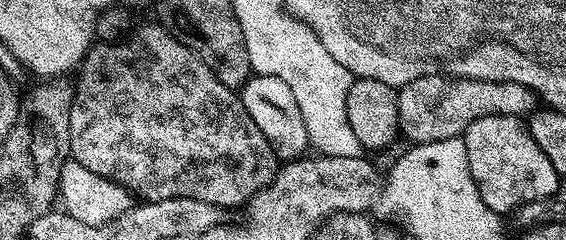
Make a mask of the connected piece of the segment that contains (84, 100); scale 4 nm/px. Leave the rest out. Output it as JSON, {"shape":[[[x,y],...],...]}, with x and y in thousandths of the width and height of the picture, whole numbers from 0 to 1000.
{"shape":[[[267,88],[260,113],[251,113],[242,129],[244,117],[214,179],[168,175],[136,283],[138,329],[134,325],[131,346],[127,521],[124,525],[124,658],[134,667],[141,688],[148,688],[148,704],[186,746],[194,746],[201,763],[210,763],[224,796],[240,813],[244,804],[251,813],[247,821],[253,833],[267,846],[284,829],[345,829],[373,846],[380,871],[417,858],[422,867],[451,800],[472,779],[484,750],[495,667],[486,646],[481,604],[473,604],[473,588],[466,571],[466,554],[459,554],[452,504],[445,504],[445,488],[438,488],[438,454],[431,454],[426,392],[415,367],[387,338],[375,304],[375,288],[367,288],[367,271],[360,271],[360,254],[353,254],[353,238],[346,238],[339,221],[339,204],[332,204],[318,171],[311,171],[311,154],[304,154],[304,138],[297,138],[293,117],[277,88]]]}

